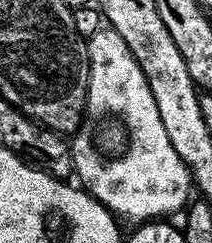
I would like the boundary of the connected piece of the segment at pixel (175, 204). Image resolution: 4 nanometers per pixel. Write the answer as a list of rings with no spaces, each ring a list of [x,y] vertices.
[[[112,28],[96,30],[87,39],[87,49],[89,91],[85,101],[85,117],[71,138],[76,181],[122,219],[161,220],[184,211],[191,198],[189,190],[191,194],[194,189],[193,178],[179,152],[171,148],[171,140],[167,140],[163,120],[159,120],[159,107],[155,105],[155,96],[151,96],[143,68],[139,68],[135,56],[131,56],[131,48],[123,44],[123,36],[119,36],[119,32]]]

